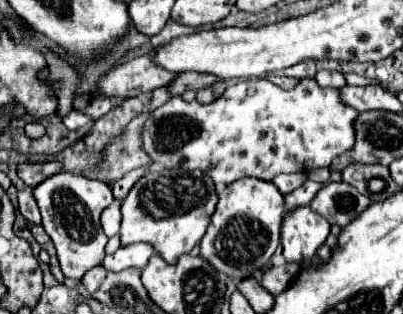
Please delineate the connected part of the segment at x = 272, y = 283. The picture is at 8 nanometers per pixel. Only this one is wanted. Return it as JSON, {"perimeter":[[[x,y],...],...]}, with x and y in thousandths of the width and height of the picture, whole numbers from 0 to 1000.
{"perimeter":[[[702,841],[702,847],[663,847],[653,860],[653,879],[648,879],[648,911],[658,924],[667,924],[677,943],[687,943],[692,930],[702,930],[702,917],[712,917],[722,904],[722,892],[742,873],[742,841]]]}

